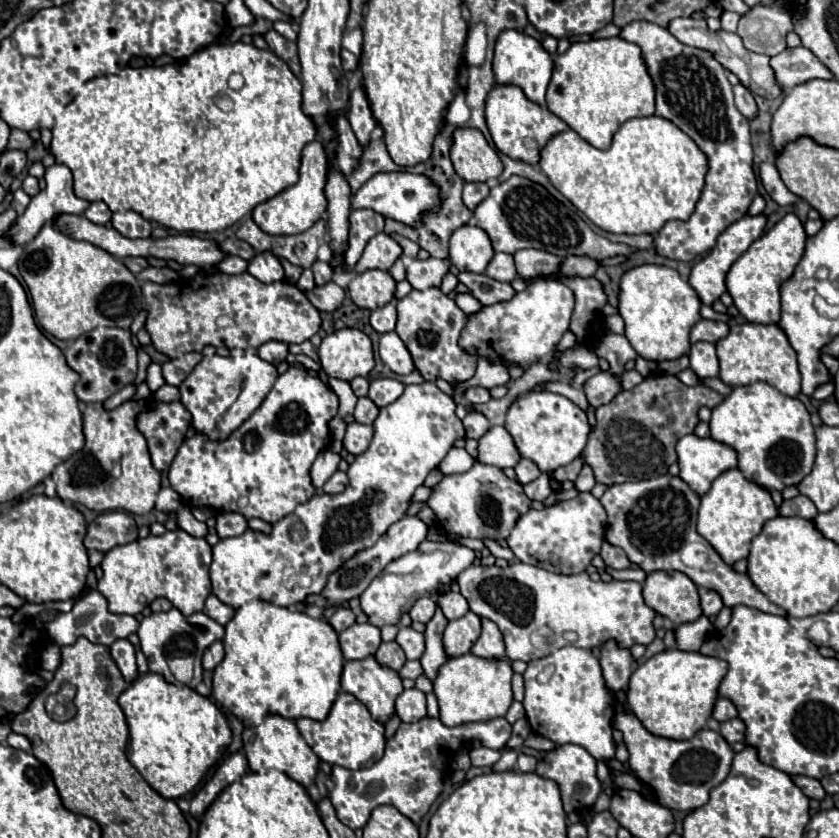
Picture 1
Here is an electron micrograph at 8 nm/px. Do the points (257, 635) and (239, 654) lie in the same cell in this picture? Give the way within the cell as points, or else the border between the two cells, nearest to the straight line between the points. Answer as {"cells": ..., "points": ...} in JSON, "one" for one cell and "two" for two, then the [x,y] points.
{"cells":"one","points":[[252,645]]}

